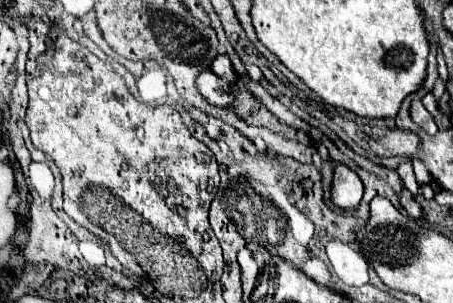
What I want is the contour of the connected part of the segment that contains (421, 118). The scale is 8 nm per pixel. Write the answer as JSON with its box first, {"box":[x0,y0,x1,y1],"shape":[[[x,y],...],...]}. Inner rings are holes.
{"box":[409,100,437,134],"shape":[[[413,100],[409,112],[411,112],[411,120],[415,124],[419,124],[427,134],[435,134],[437,132],[437,124],[435,124],[433,116],[425,110],[425,106],[421,104],[421,100]]]}

